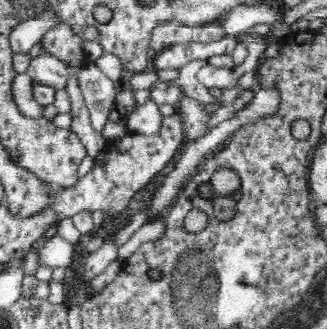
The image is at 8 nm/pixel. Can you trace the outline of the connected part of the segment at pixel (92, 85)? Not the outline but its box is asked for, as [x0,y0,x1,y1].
[79,62,119,135]

